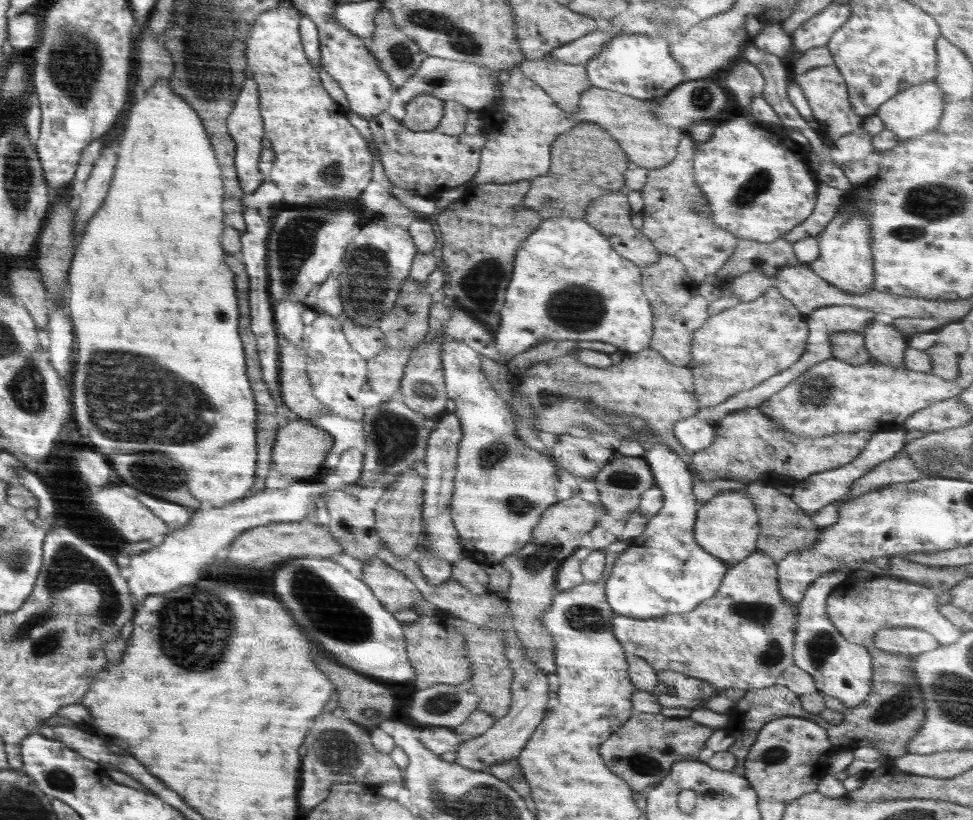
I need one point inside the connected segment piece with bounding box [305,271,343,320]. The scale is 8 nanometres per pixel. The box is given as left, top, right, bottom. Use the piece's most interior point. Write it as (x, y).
(326, 298)

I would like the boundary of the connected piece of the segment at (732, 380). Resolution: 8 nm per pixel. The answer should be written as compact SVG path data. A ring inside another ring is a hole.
M772 286L750 302L727 308L720 314L709 316L708 320L694 332L692 337L692 361L685 367L694 376L693 388L695 400L702 407L712 408L735 396L761 384L767 378L790 368L798 362L806 351L809 328L804 316L799 310L780 293L776 286Z

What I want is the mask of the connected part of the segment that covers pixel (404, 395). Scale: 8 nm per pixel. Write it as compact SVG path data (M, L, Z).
M436 336L430 344L420 346L409 355L398 396L403 404L424 417L439 417L447 412L448 402L442 372L442 336Z

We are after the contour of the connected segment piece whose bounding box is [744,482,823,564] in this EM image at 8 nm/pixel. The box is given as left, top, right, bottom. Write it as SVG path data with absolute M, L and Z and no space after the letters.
M762 482L749 483L744 492L750 496L758 514L759 534L756 548L769 556L774 563L782 562L784 556L792 550L804 550L816 544L823 528L814 525L810 514L794 504L792 496L782 494L775 486Z

